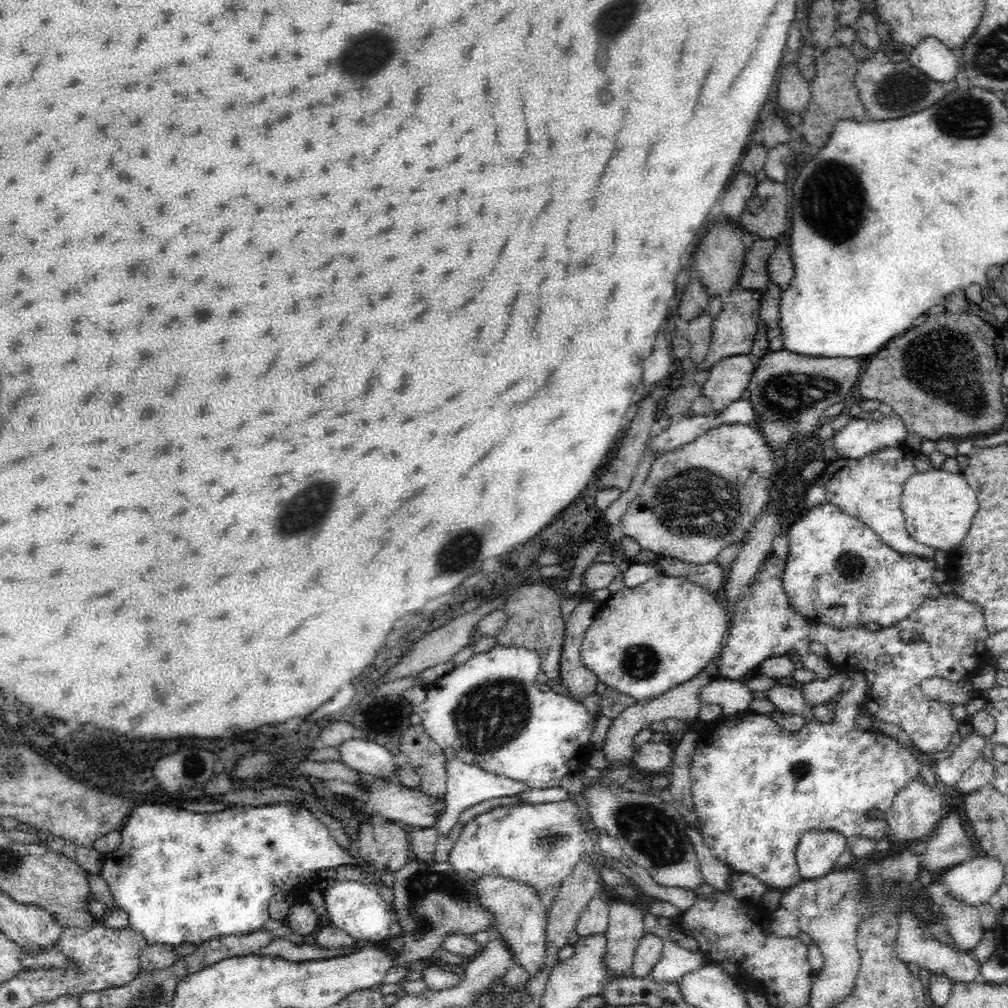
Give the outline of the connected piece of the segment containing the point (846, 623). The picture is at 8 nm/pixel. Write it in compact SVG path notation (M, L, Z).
M832 504L804 510L804 514L792 526L786 528L786 536L790 546L786 570L782 576L784 592L788 594L790 606L804 618L808 618L812 626L826 624L834 630L844 630L864 628L868 622L876 622L880 624L880 628L892 628L900 624L900 620L912 616L912 612L916 612L916 608L924 604L934 584L936 560L902 556L894 552L888 544L880 542L880 538L860 520L848 516L844 510Z

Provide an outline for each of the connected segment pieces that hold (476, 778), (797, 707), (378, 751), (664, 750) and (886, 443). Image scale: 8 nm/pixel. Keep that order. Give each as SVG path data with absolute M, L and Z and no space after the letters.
M450 758L446 762L446 772L448 772L448 790L446 790L446 808L442 812L442 816L436 822L436 830L440 836L446 836L452 832L454 824L460 820L460 812L464 812L470 806L476 806L480 802L492 800L492 798L502 798L502 796L516 796L516 794L524 794L530 788L528 782L522 780L508 780L506 776L494 776L490 772L484 772L480 768L468 766L464 764L460 758Z
M772 686L770 690L766 690L766 700L770 700L776 708L776 712L786 712L786 714L800 714L806 718L806 722L816 720L814 718L814 706L810 706L810 702L804 698L800 688L792 688L792 686Z
M352 738L338 746L340 760L350 770L366 774L368 778L382 778L386 782L398 784L398 768L402 764L408 764L408 758L404 754L392 754L388 748L380 746L372 740L358 740Z
M648 742L634 752L632 760L634 760L634 766L638 766L640 770L664 774L666 768L672 766L674 750L664 742Z
M892 412L892 416L882 416L882 420L860 420L860 418L852 418L844 430L836 432L834 440L832 440L832 448L836 450L836 454L844 460L860 460L880 448L900 448L904 446L904 440L908 436L908 428L904 424L904 420Z

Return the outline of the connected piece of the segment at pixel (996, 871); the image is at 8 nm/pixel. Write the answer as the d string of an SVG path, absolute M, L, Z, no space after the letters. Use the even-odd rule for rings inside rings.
M980 854L948 868L942 882L948 886L948 894L958 902L978 908L1004 884L1004 864L992 856Z

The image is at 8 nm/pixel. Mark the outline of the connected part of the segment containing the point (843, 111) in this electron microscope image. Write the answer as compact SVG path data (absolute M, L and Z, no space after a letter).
M834 44L834 48L830 48L820 58L816 58L818 74L816 74L814 82L810 82L812 100L802 110L802 114L800 114L802 122L798 128L810 146L824 148L828 144L830 136L834 134L834 126L838 120L858 120L858 116L866 114L866 108L862 106L862 98L858 96L858 90L854 86L858 64L860 62L854 58L852 48L846 48L840 44Z

